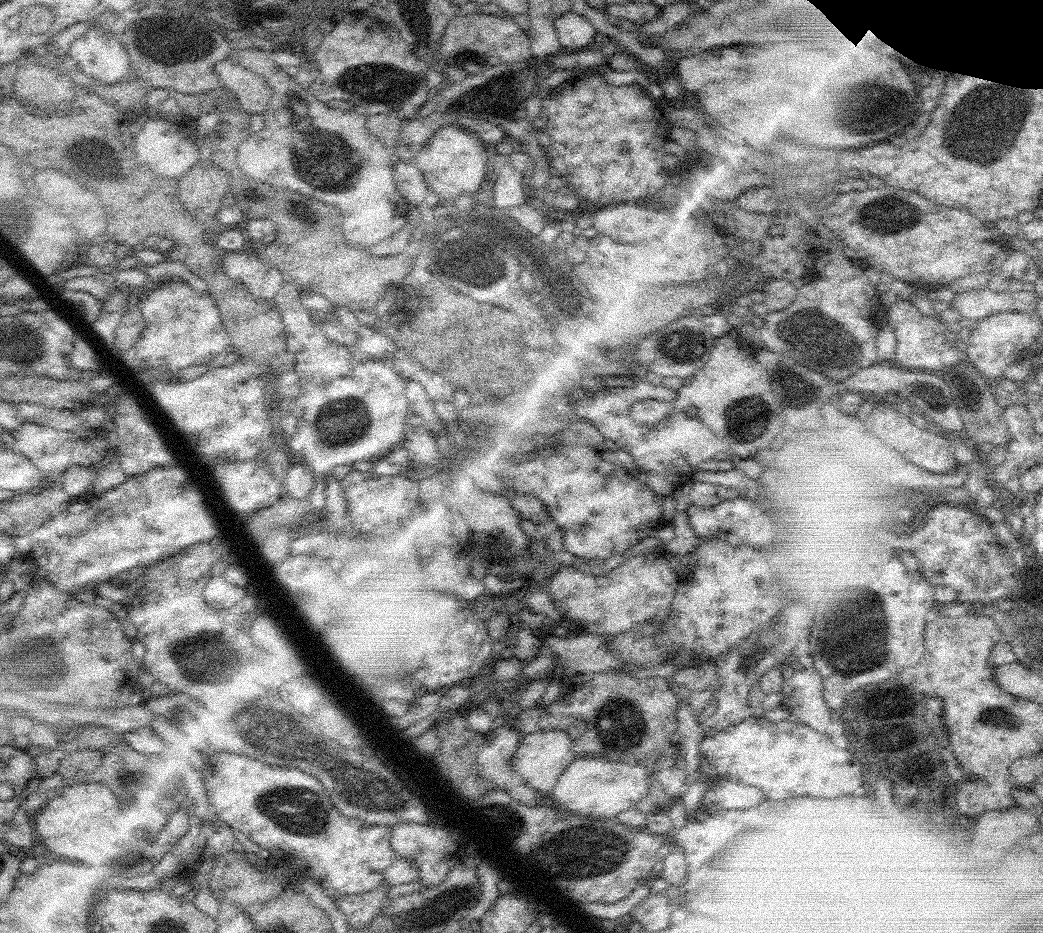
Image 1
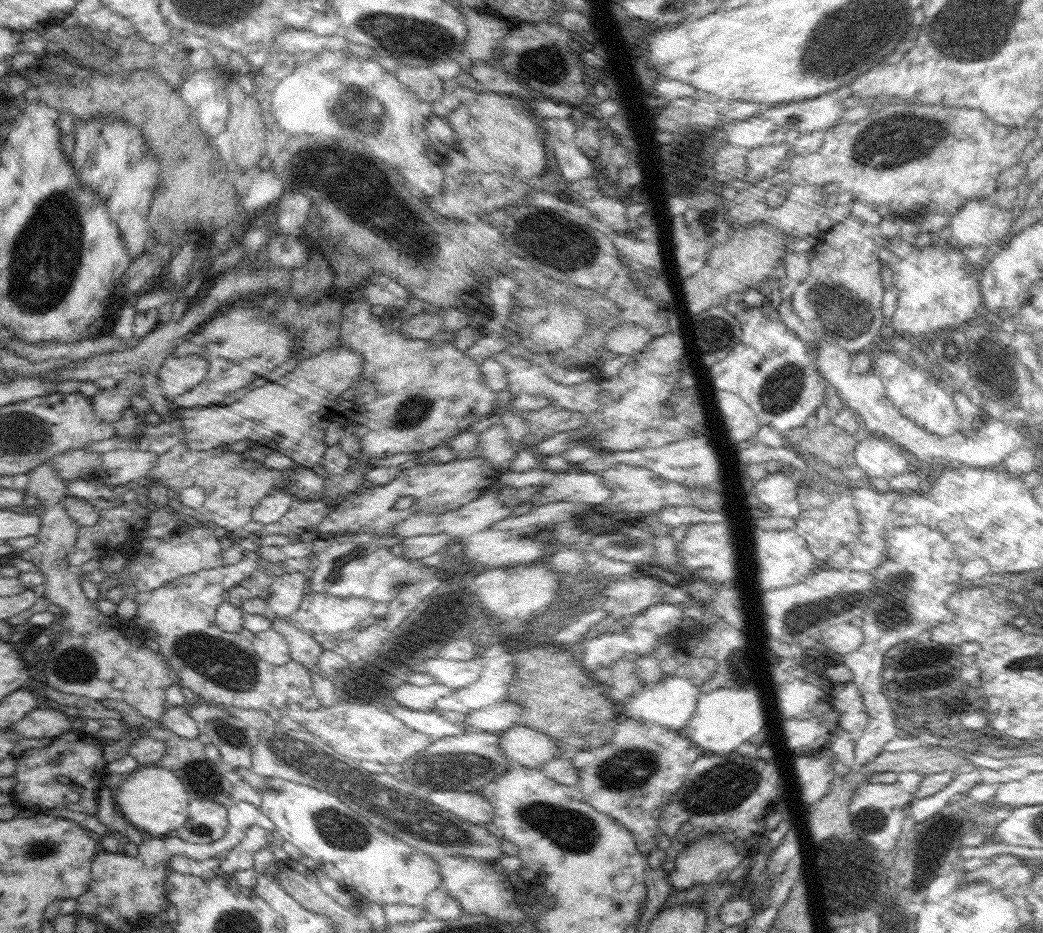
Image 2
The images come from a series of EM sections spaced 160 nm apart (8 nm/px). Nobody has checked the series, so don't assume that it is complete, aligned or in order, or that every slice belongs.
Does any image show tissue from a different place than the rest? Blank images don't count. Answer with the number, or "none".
none

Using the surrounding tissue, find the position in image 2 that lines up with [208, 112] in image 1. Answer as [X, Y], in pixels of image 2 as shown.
[245, 61]

